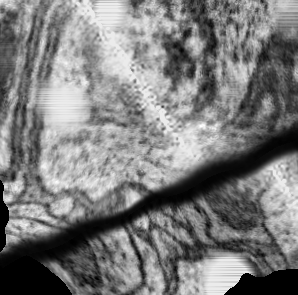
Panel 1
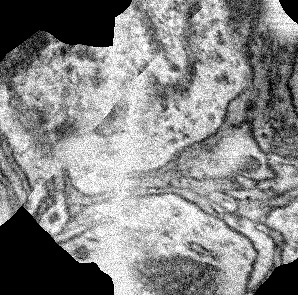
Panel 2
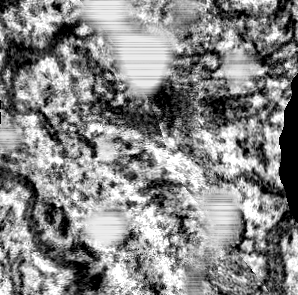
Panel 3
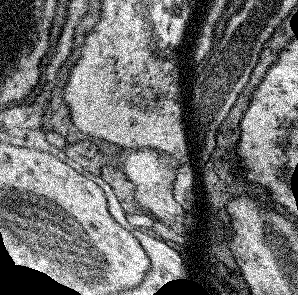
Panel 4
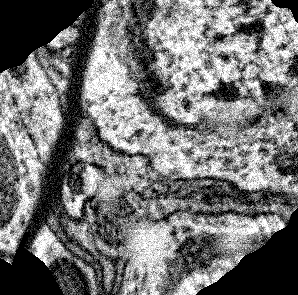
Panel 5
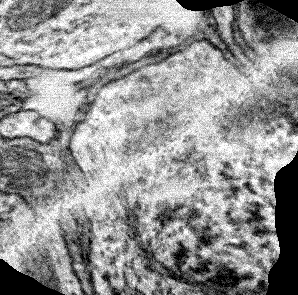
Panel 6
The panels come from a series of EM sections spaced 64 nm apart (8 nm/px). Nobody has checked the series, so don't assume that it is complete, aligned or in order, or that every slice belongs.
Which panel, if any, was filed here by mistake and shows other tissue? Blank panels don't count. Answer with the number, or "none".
3

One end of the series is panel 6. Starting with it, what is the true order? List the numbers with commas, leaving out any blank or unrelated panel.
6, 5, 2, 1, 4

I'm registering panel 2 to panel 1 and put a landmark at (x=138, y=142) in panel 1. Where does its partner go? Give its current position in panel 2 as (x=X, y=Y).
(x=153, y=108)

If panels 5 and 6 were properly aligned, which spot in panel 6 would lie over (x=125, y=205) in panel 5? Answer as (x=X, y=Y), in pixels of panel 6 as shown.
(x=43, y=176)

